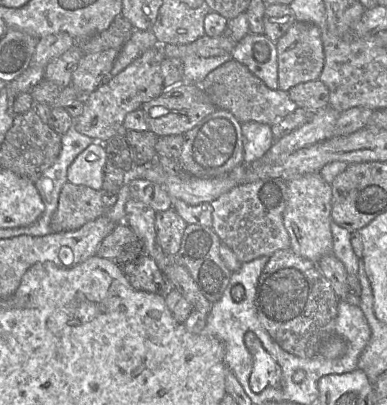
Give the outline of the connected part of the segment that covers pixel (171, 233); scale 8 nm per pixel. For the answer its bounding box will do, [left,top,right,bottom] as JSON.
[155,207,187,257]

